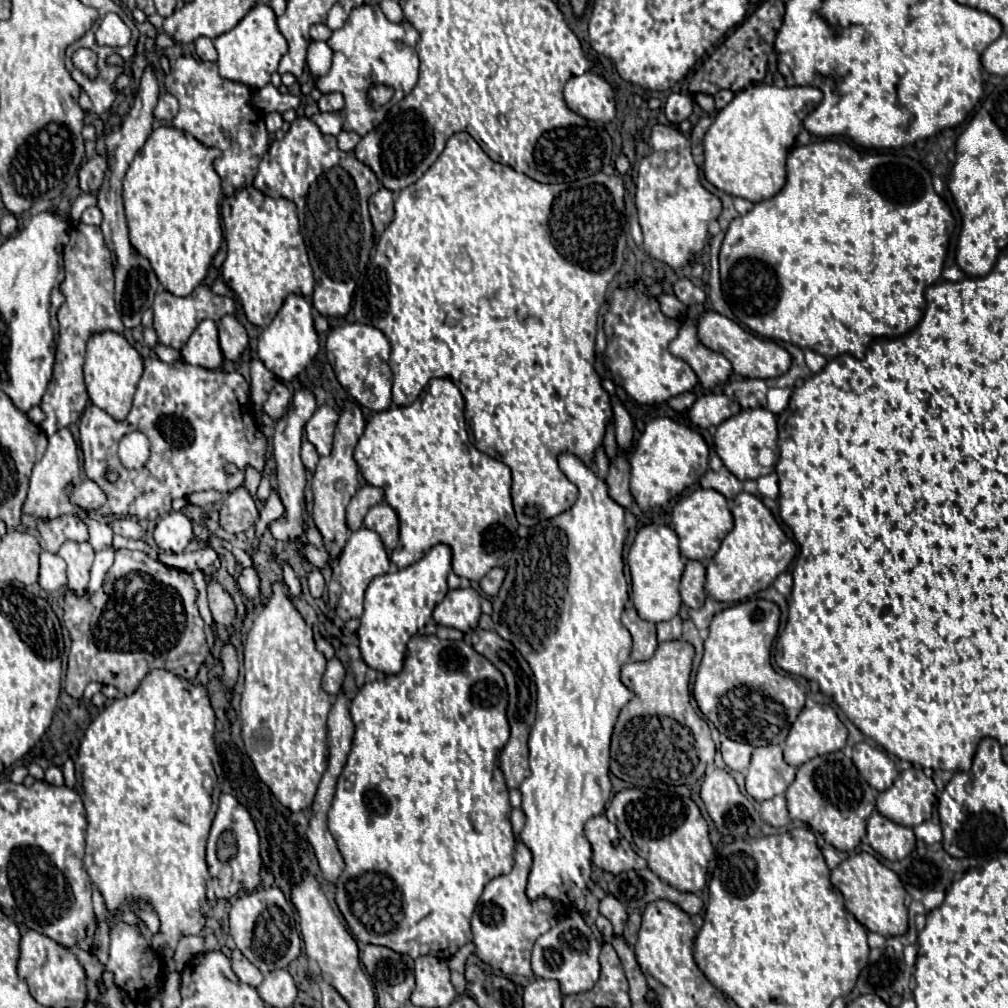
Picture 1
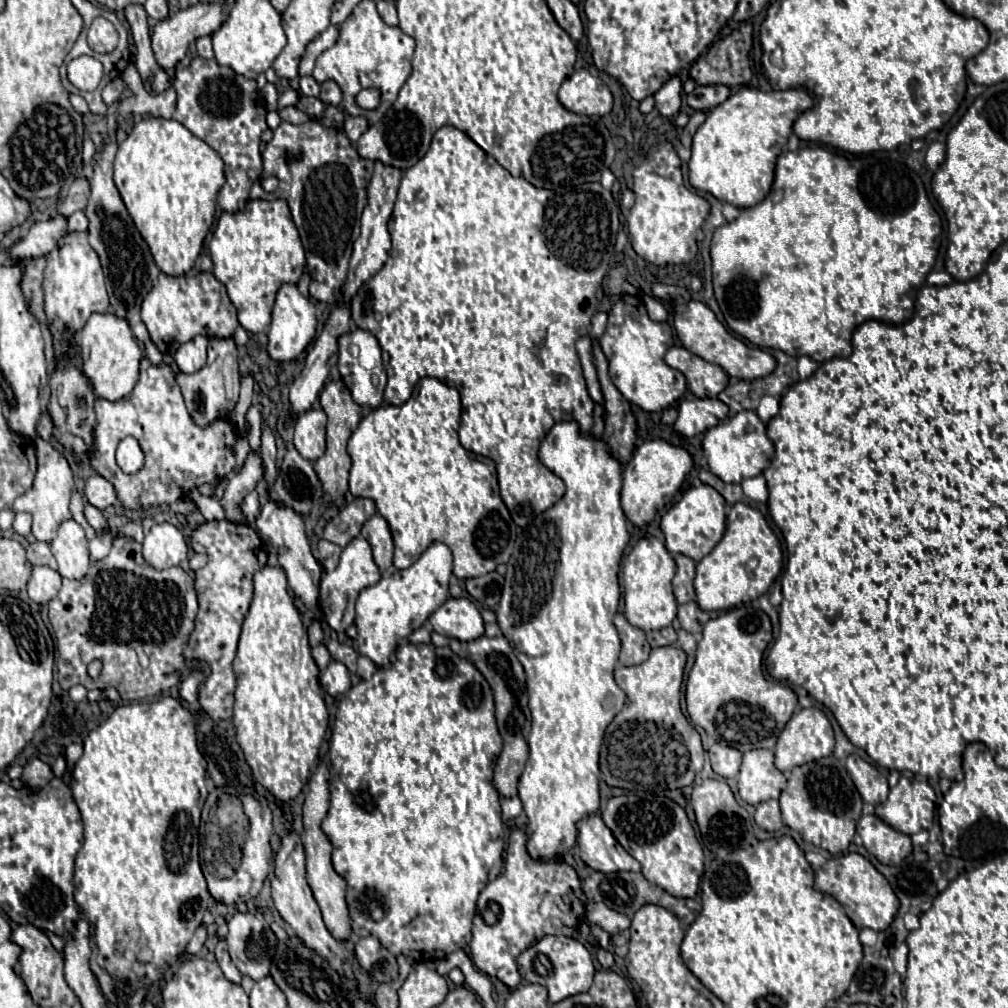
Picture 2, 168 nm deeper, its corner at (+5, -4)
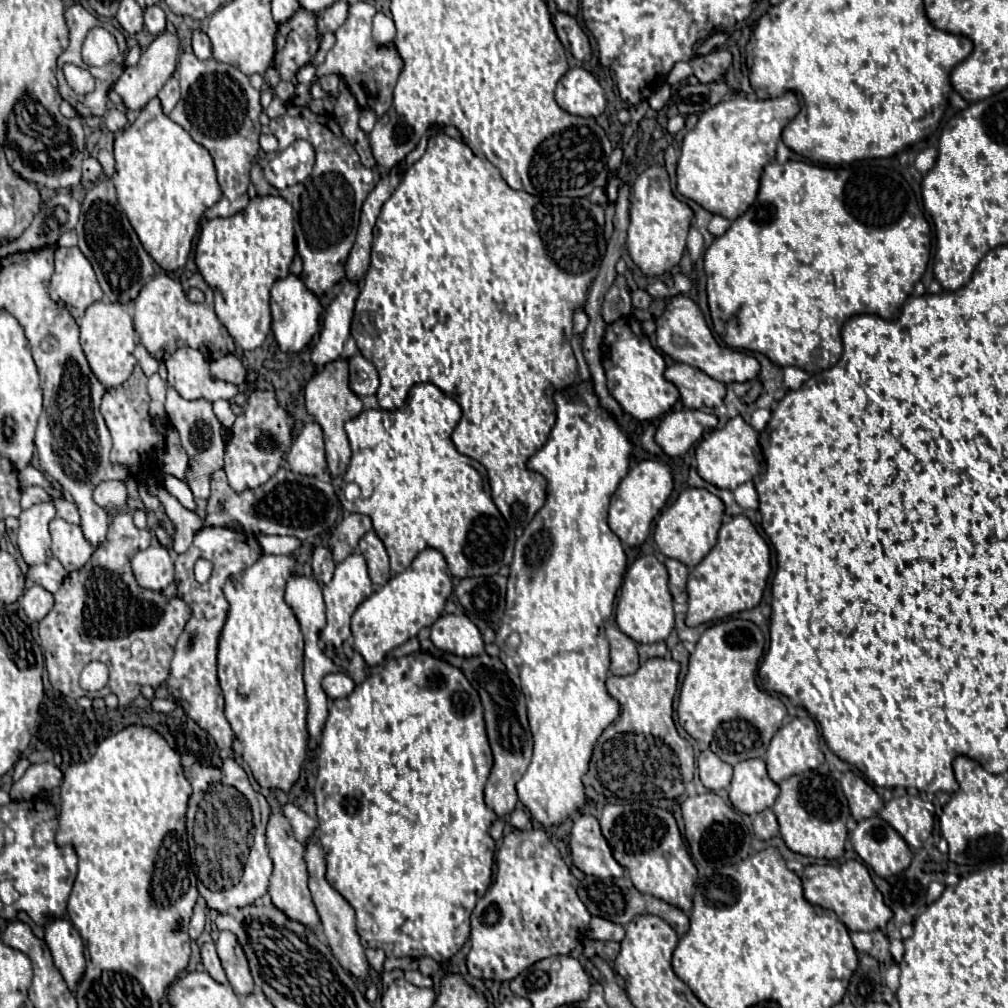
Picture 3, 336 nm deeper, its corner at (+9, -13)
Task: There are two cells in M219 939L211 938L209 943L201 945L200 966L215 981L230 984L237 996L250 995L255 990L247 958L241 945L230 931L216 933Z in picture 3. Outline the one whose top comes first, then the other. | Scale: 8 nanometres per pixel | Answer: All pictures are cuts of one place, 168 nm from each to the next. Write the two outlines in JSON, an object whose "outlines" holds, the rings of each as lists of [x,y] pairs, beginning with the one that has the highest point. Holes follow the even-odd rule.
{"outlines":[[[[223,930],[215,937],[217,956],[225,970],[228,984],[241,998],[250,995],[255,990],[254,981],[250,973],[247,958],[241,945],[230,931]]],[[[211,938],[209,943],[203,943],[201,945],[201,963],[200,966],[206,973],[209,973],[215,981],[222,984],[228,984],[228,979],[223,970],[223,966],[219,956],[217,956],[216,945],[214,945],[214,939]]]]}

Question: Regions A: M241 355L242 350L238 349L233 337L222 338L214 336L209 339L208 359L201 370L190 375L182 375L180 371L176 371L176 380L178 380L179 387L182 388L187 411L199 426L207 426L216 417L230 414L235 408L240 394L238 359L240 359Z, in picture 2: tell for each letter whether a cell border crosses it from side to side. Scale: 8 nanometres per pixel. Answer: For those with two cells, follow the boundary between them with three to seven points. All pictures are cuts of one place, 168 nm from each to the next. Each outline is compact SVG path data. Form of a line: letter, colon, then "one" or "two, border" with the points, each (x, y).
A: one

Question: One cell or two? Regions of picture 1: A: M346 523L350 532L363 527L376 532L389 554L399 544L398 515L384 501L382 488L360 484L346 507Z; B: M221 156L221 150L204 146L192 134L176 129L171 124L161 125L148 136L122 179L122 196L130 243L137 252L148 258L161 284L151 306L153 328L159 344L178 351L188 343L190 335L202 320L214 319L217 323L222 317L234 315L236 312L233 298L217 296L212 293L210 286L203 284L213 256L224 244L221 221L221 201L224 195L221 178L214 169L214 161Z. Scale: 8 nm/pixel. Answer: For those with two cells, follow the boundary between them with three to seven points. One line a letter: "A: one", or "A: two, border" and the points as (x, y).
A: two, border (383, 501), (374, 504), (367, 511), (363, 519), (363, 526)
B: two, border (202, 283), (188, 295), (176, 295), (165, 288), (161, 288)

